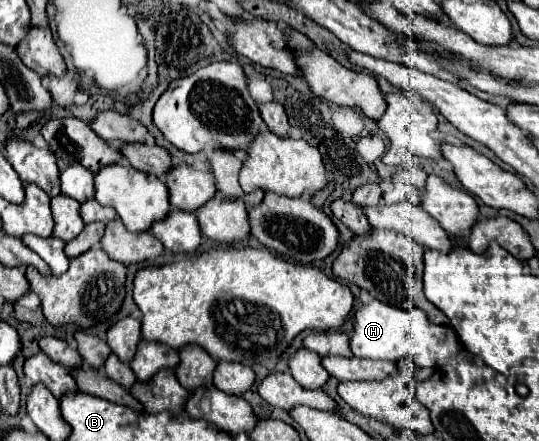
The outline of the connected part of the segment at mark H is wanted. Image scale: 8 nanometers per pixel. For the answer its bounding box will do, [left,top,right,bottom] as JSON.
[351,300,459,368]

